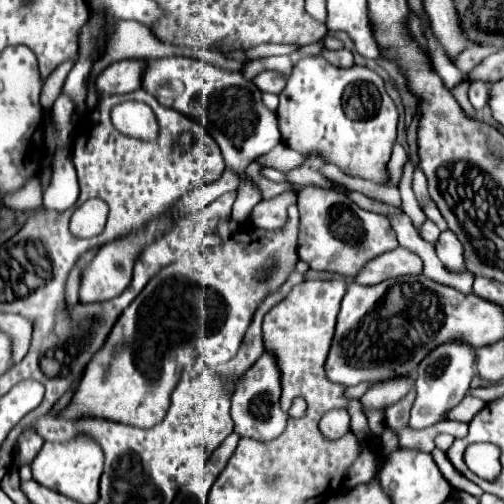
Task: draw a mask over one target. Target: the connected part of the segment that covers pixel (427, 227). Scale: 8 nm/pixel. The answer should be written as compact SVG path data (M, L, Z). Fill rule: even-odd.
M425 220L419 228L419 236L427 242L435 242L439 238L439 228L435 228L435 224L431 220Z

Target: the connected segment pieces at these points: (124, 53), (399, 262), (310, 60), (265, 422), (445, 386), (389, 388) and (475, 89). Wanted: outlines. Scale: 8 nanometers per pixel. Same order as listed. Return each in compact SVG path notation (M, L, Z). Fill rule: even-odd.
M117 20L115 28L113 28L113 36L107 46L107 52L92 67L88 79L87 108L93 110L98 103L95 78L107 64L111 64L115 60L125 60L125 58L163 58L163 56L171 56L171 54L187 56L189 48L161 42L151 30L147 30L139 22Z
M395 248L391 252L385 252L369 260L355 276L355 282L363 286L373 286L397 276L415 276L421 274L421 270L423 270L423 262L419 260L419 256L407 252L405 248Z
M303 56L293 66L287 86L279 94L277 120L283 142L289 148L307 156L321 156L327 164L335 164L347 176L387 184L387 162L397 138L397 108L385 92L383 78L373 70L357 64L351 68L337 68L323 56Z
M265 352L261 360L255 362L255 368L249 368L239 382L231 398L231 418L235 422L235 432L241 438L253 438L261 442L275 440L285 430L285 412L279 406L279 372L275 370L275 358Z
M445 344L437 348L419 364L419 372L415 378L415 402L411 408L411 428L429 428L447 418L449 410L453 410L467 394L471 378L475 374L475 348L463 348L463 344Z
M395 380L395 384L375 384L375 388L369 388L361 404L365 410L383 410L397 400L401 400L413 386L413 380Z
M483 82L471 84L471 88L469 88L469 102L471 102L471 106L475 110L481 110L487 104L487 98L489 98L487 84L483 84Z

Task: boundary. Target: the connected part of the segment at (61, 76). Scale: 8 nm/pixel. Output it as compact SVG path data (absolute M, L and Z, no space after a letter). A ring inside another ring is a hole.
M73 58L73 60L67 60L67 62L63 62L63 64L59 64L59 66L45 78L43 92L41 92L41 106L43 106L45 110L51 110L55 98L61 94L63 82L65 82L69 70L73 68L73 64L75 64L75 58Z

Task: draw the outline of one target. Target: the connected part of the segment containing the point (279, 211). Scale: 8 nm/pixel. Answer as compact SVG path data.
M287 190L271 200L261 200L251 216L249 216L249 224L263 228L263 230L277 230L283 226L283 220L287 220L287 208L291 204L297 202L297 194L299 190Z

